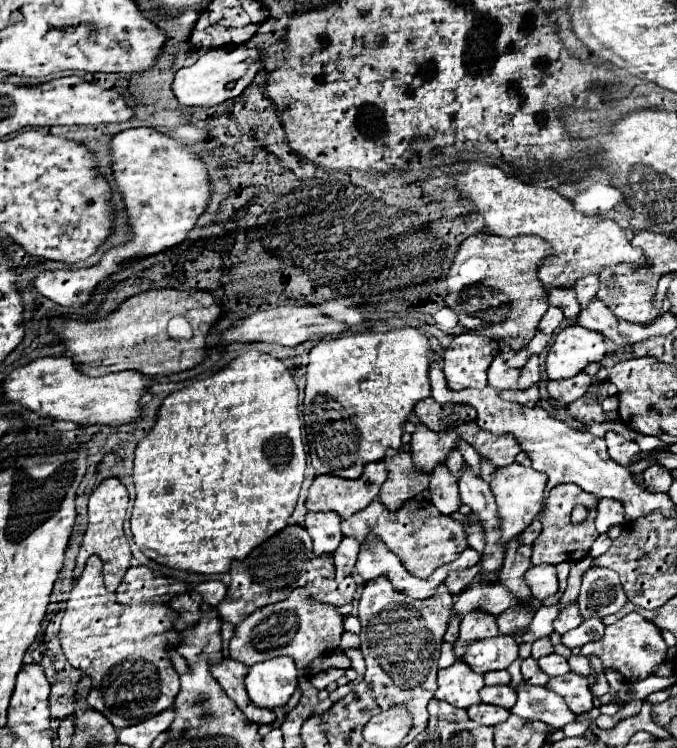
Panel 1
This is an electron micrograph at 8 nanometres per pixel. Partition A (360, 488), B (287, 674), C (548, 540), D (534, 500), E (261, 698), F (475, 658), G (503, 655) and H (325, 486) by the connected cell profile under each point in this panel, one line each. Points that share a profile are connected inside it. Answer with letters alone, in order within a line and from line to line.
A H
B E
C
D
F G

